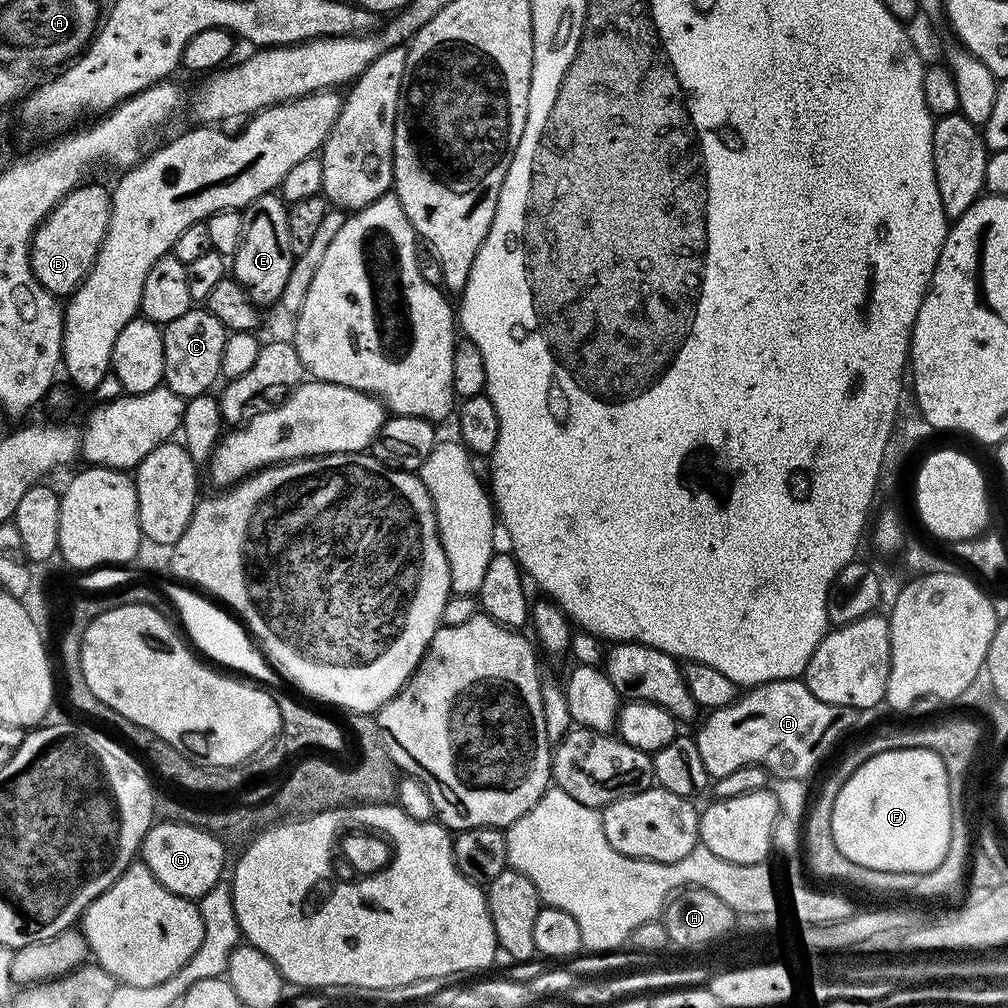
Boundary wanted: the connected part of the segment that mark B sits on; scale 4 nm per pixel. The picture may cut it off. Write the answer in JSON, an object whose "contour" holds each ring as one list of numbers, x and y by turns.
{"contour":[[85,182,75,188,40,223,32,239,30,264,34,278,57,298,67,298,80,287,88,276,98,250,108,233,112,213,112,193,97,182]]}

